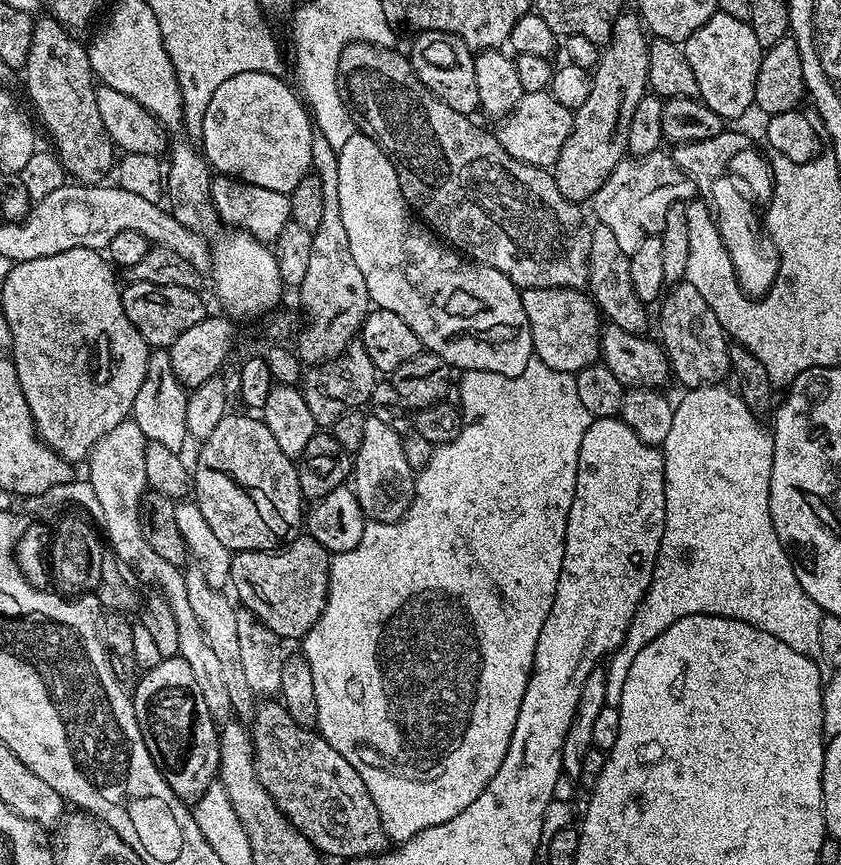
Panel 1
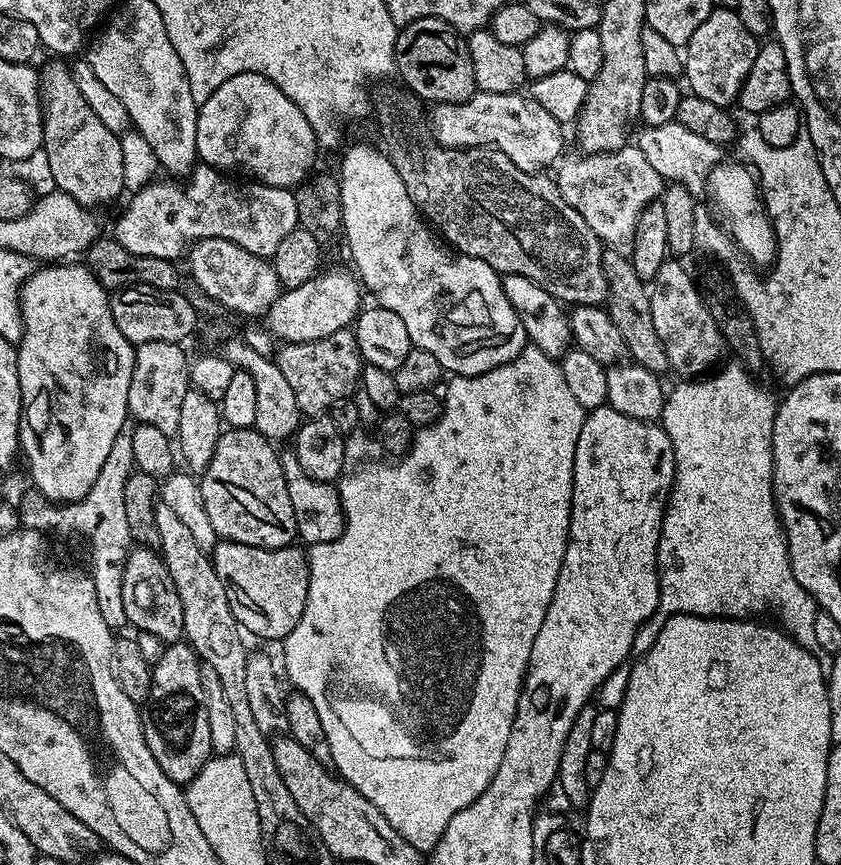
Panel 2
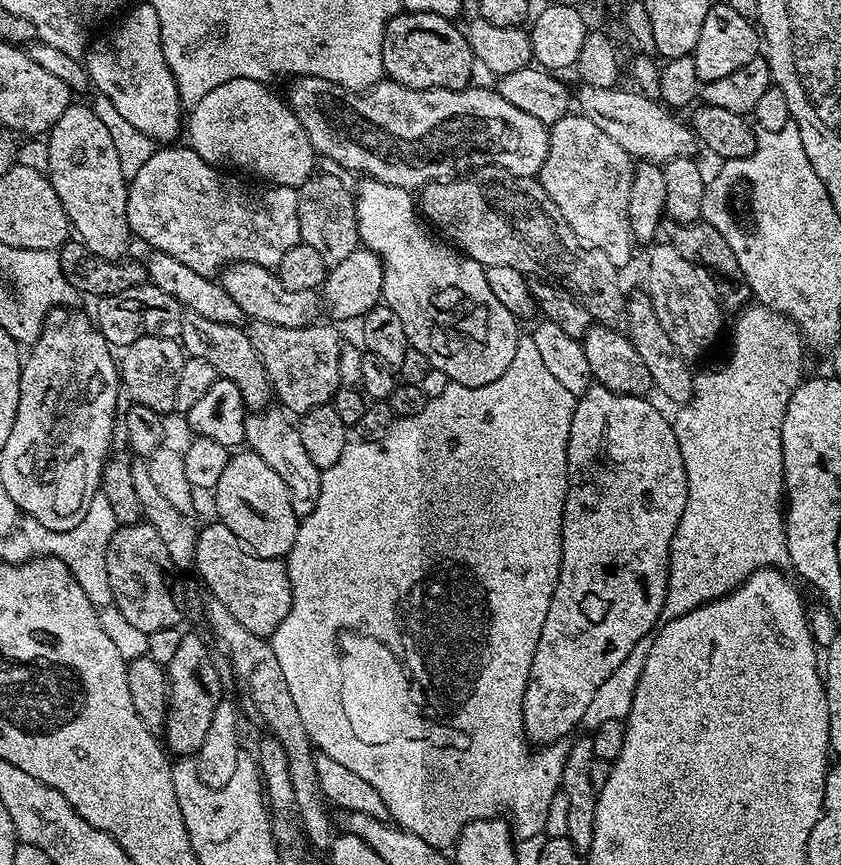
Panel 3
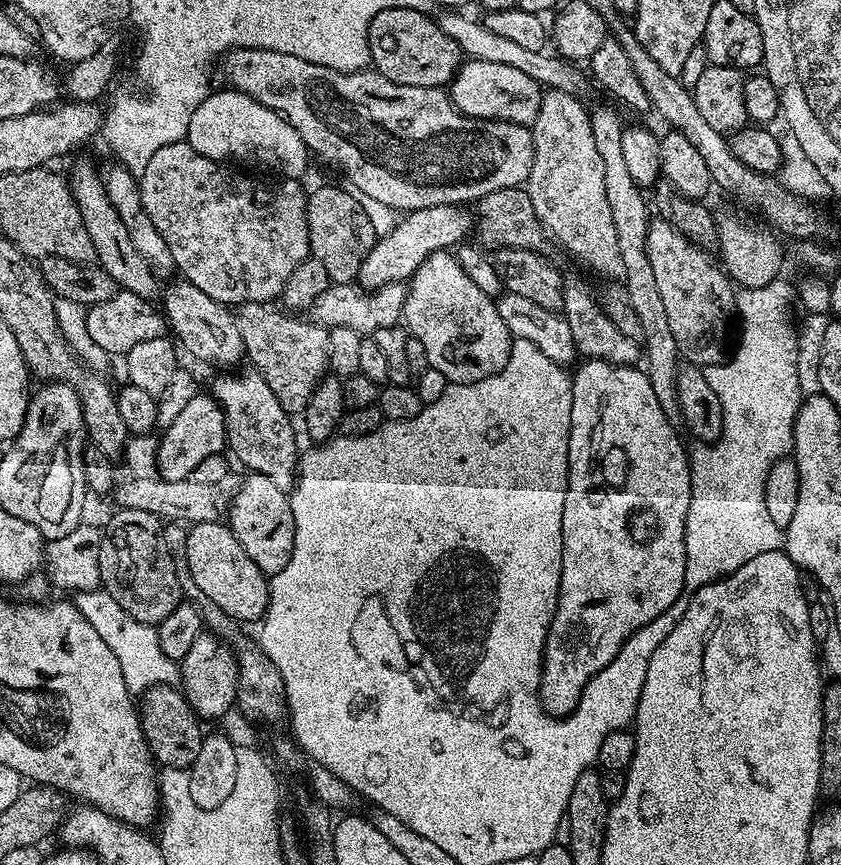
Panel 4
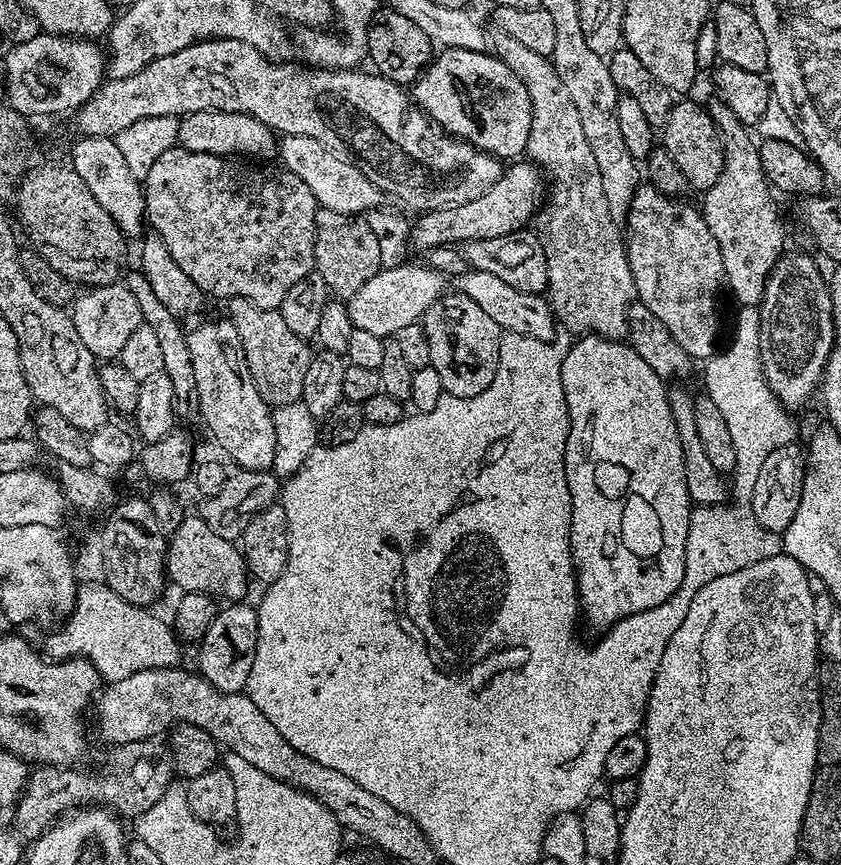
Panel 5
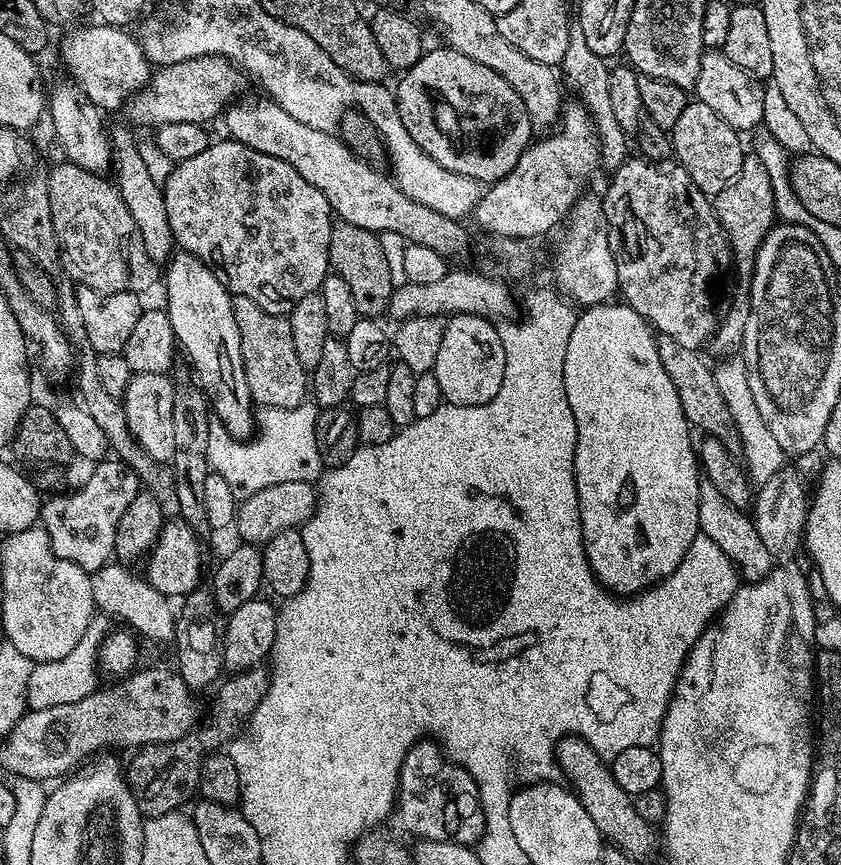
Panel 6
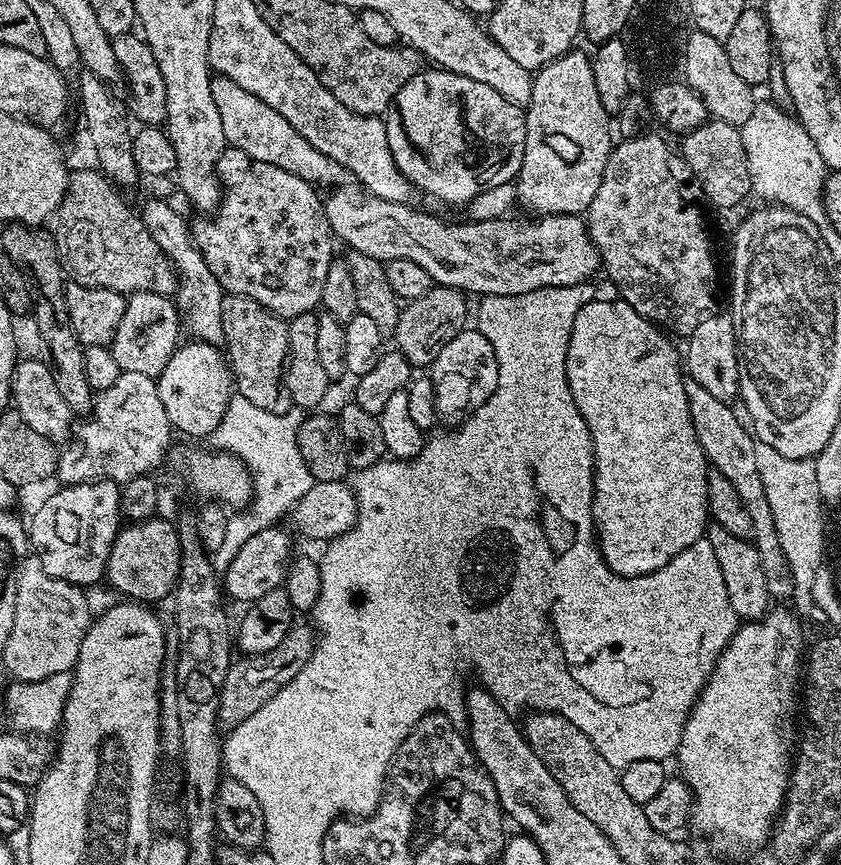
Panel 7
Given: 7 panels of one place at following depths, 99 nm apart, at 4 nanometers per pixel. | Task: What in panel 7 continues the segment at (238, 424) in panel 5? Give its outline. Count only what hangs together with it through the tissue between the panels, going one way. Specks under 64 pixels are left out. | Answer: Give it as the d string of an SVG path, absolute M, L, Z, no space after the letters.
M148 200L144 204L144 209L139 209L138 215L144 221L146 230L150 230L150 238L154 238L154 242L158 242L158 250L162 250L162 254L168 256L168 261L172 263L172 268L176 271L176 310L180 314L183 327L193 332L197 341L206 344L219 345L223 341L222 334L222 302L225 298L225 291L220 287L218 278L214 278L214 274L210 274L210 266L206 266L206 258L202 258L202 254L198 250L196 240L192 236L192 229L189 221L184 221L184 216L176 208L171 208L164 200Z

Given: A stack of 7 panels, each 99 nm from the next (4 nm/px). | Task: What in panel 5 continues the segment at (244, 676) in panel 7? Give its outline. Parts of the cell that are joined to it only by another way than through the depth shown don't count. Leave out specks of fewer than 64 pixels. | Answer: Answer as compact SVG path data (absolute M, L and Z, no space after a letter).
M154 739L119 745L101 772L83 772L80 766L37 767L31 773L22 803L15 809L19 831L29 838L42 836L61 818L93 806L107 808L121 818L146 814L166 794L177 775L171 747L160 743L164 742Z

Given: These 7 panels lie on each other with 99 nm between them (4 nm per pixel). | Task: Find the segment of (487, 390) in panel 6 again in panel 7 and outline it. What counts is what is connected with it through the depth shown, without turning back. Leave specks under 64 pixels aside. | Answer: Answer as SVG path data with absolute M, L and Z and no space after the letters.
M479 330L460 332L438 354L438 358L430 366L430 375L434 394L436 395L436 411L441 417L467 417L478 406L482 406L492 396L498 382L498 358L494 358L494 346Z

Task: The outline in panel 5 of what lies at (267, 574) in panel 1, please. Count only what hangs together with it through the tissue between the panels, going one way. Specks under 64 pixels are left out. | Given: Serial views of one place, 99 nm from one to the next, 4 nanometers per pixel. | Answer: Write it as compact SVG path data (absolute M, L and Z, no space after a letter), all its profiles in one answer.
M199 514L185 515L182 526L170 536L168 545L168 580L180 587L181 593L206 592L213 598L225 596L225 601L245 599L250 585L250 573L243 551L233 541L222 538L206 526Z

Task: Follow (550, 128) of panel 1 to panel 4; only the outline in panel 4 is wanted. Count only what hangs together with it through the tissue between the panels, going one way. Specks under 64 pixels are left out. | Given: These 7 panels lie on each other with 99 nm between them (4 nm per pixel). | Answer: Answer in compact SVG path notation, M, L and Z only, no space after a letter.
M234 48L223 57L223 64L224 76L228 79L227 87L229 89L246 94L250 98L262 102L262 106L274 110L279 116L284 116L286 122L290 122L290 126L294 126L294 130L298 130L298 134L302 134L302 142L306 142L309 153L313 157L321 156L322 159L329 160L334 167L341 168L348 175L349 182L347 181L347 183L361 197L369 196L370 199L377 200L378 203L385 204L388 208L397 208L400 214L407 214L426 206L442 206L443 204L468 206L473 202L479 202L491 192L497 192L503 188L521 187L530 174L530 166L534 158L531 131L523 124L511 124L505 120L479 120L473 116L467 116L455 108L451 95L444 88L402 86L398 82L390 82L390 78L386 78L381 72L375 70L339 72L338 70L330 70L326 66L318 66L314 62L306 62L302 58L294 58L294 54L278 54L274 50L262 50L261 48Z

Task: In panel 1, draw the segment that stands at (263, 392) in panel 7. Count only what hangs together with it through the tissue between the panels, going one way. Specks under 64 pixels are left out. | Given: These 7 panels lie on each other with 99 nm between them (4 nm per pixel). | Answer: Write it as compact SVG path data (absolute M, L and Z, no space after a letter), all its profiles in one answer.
M353 342L333 360L309 367L302 376L302 391L310 414L314 414L314 422L318 426L330 426L346 410L363 409L371 401L377 383L378 373L374 362L370 362L370 354L366 354L363 344Z

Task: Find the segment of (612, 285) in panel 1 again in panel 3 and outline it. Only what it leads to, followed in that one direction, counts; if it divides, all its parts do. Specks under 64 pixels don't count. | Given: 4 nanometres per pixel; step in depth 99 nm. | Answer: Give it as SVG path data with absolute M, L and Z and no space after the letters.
M629 291L627 293L628 305L626 314L628 315L628 327L626 335L628 341L638 350L642 357L642 362L646 362L646 370L650 370L652 387L658 393L661 392L668 400L673 400L676 406L683 406L692 399L692 389L694 387L693 365L685 360L684 355L670 342L670 334L662 330L658 322L658 314L654 314L652 299L649 298L647 291Z

